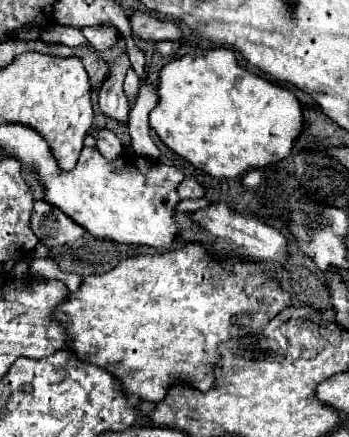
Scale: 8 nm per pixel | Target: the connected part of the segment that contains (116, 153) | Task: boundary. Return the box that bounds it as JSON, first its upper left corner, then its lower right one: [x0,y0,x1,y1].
[96,130,122,160]

